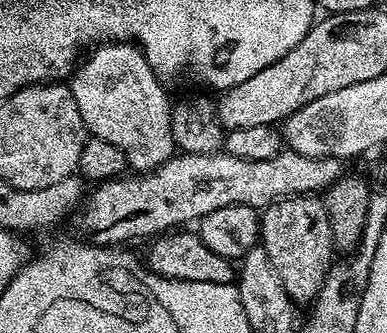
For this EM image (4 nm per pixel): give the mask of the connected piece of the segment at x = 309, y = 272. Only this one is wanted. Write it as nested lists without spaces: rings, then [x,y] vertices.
[[[296,195],[267,206],[261,213],[261,248],[269,255],[269,263],[273,263],[273,271],[292,302],[313,302],[333,264],[329,215],[322,200],[315,195]]]

